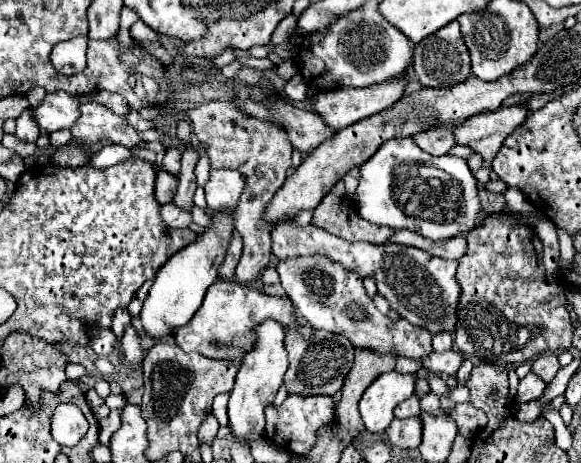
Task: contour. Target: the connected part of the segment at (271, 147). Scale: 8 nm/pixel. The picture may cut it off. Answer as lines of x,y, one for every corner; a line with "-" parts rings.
232,99
204,103
190,111
190,119
194,135
210,159
210,167
238,169
246,177
246,189
240,197
240,205
236,207
236,231
244,239
244,253
236,267
236,281
246,285
268,267
272,257
270,231
262,217
268,201
288,177
288,169
292,165
292,145
282,125
276,125
276,121
256,121
256,117
248,117
248,113
240,113
240,109
236,109
236,101

